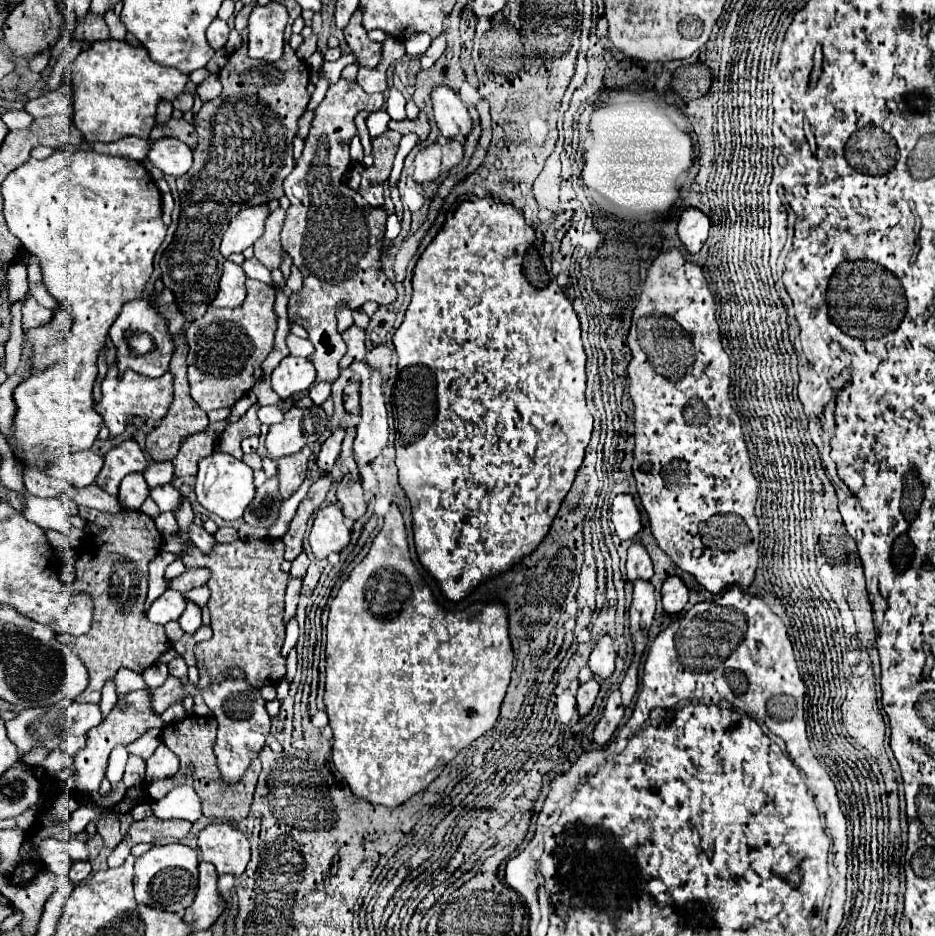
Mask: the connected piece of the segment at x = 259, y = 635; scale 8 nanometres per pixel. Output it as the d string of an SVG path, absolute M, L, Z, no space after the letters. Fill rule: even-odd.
M235 540L231 544L215 542L213 552L201 554L197 546L189 546L183 554L185 568L207 568L211 572L207 588L211 590L207 608L211 610L213 638L195 646L195 658L201 672L199 688L187 684L181 688L177 678L167 678L163 686L149 690L153 694L155 714L163 714L169 704L183 700L187 694L201 694L213 680L221 680L229 668L237 666L247 674L247 682L255 688L265 684L277 684L285 676L285 658L281 656L285 626L283 626L283 596L287 586L287 574L281 570L283 562L281 540Z

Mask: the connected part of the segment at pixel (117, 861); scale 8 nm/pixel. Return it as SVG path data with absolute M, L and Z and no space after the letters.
M149 816L145 820L133 822L121 840L121 844L111 852L109 866L121 866L131 852L131 848L139 842L169 842L169 840L181 840L191 830L191 822L187 820L159 820L155 816Z

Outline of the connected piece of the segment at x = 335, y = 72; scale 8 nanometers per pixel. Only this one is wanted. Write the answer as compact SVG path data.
M353 52L347 54L347 56L341 56L337 62L325 62L325 64L323 64L323 76L327 76L331 84L335 84L335 82L339 80L339 76L341 76L341 70L343 70L345 66L353 64L353 62L355 62L355 54L353 54Z

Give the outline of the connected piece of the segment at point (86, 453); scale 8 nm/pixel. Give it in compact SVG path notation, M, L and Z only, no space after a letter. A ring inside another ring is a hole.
M81 450L73 454L73 466L71 466L71 482L77 488L85 488L95 482L97 474L103 468L103 458L95 454L93 450Z

